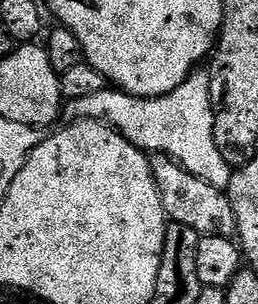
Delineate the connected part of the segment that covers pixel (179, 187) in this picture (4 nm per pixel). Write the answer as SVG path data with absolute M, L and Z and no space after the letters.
M154 155L151 163L163 210L172 223L188 226L200 236L232 237L236 233L235 210L231 210L229 197L222 189L211 186L211 182L203 182L203 178L191 174L169 156Z

